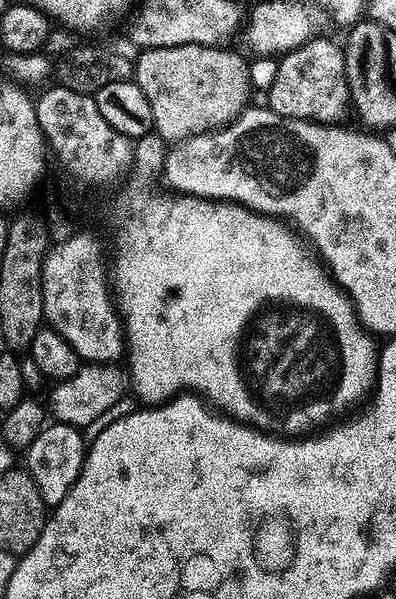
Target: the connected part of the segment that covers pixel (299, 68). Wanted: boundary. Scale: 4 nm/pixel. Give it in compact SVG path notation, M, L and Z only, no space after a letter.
M317 37L308 43L302 44L288 52L279 60L276 67L276 76L268 87L268 110L278 113L282 117L294 117L295 119L311 119L314 123L326 123L336 125L341 122L344 114L349 114L350 100L348 98L348 82L344 73L344 48L339 42L332 39Z

